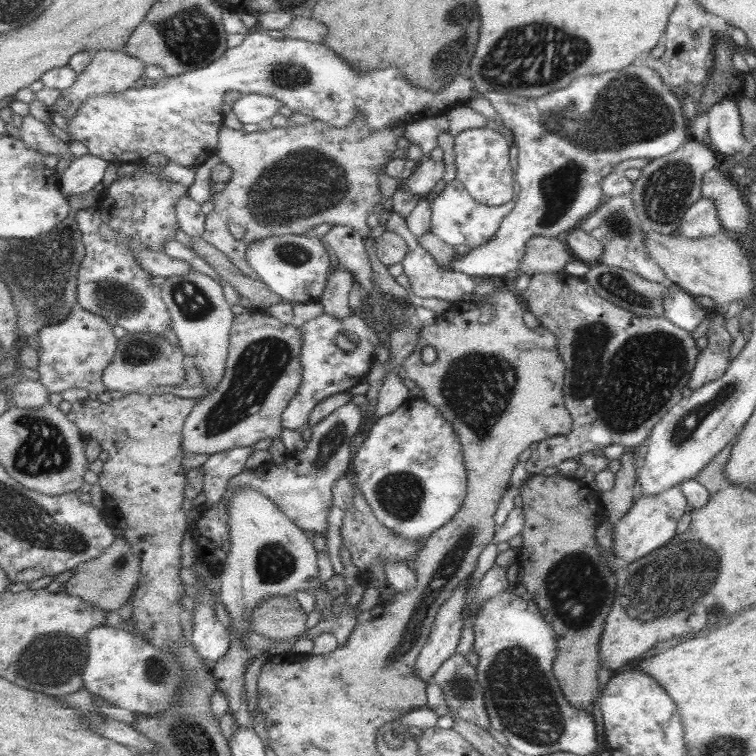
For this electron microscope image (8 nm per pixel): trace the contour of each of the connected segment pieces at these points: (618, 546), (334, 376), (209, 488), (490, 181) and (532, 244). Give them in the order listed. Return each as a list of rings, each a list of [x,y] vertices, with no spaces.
[[[679,484],[655,496],[638,491],[636,501],[627,510],[625,516],[613,521],[613,554],[626,562],[633,563],[636,559],[670,542],[670,539],[677,535],[679,520],[684,517],[688,505],[689,502],[683,495]]]
[[[362,305],[348,318],[340,319],[324,313],[301,326],[305,331],[305,346],[302,349],[305,377],[297,397],[283,414],[285,428],[303,430],[310,424],[313,410],[326,398],[351,391],[358,383],[368,380],[370,368],[376,360],[376,346],[385,343],[382,343],[376,330],[366,324],[366,313]]]
[[[244,446],[211,455],[210,460],[204,466],[206,469],[205,494],[207,497],[204,508],[213,509],[219,506],[228,492],[232,477],[247,469],[248,458],[254,454],[254,451],[253,446]]]
[[[487,126],[472,128],[455,136],[457,179],[464,182],[466,192],[475,202],[486,206],[502,206],[512,201],[516,178],[512,174],[509,152],[509,146],[504,137]]]
[[[532,236],[526,244],[525,258],[521,262],[520,272],[524,274],[553,273],[564,271],[565,266],[572,262],[575,257],[569,251],[567,245],[554,238]]]

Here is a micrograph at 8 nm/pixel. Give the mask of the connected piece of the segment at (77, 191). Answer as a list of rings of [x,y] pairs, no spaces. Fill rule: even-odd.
[[[88,154],[74,159],[60,176],[61,188],[68,199],[70,196],[86,194],[104,182],[104,176],[110,168],[108,159]]]

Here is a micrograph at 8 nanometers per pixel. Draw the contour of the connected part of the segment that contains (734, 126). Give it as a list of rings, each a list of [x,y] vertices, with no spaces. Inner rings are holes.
[[[723,98],[706,112],[709,118],[707,143],[717,155],[734,155],[746,142],[742,133],[741,115],[737,101]]]

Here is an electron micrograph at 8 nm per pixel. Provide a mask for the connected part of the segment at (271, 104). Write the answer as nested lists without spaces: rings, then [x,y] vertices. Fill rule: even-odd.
[[[243,94],[233,111],[245,124],[262,124],[280,114],[284,105],[285,102],[268,94]]]

